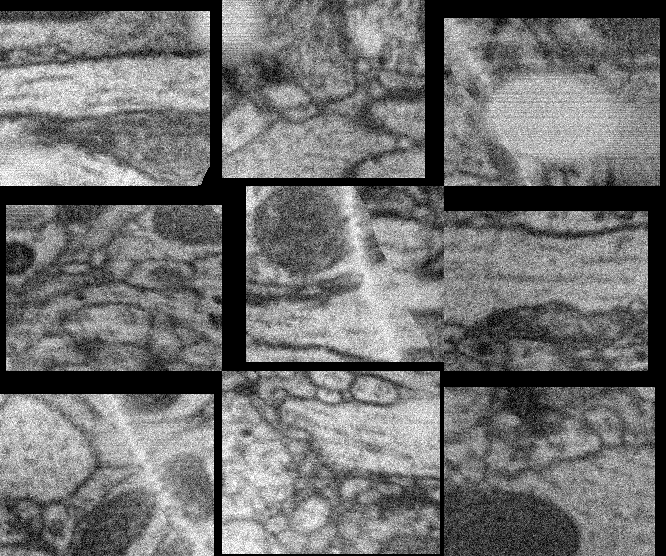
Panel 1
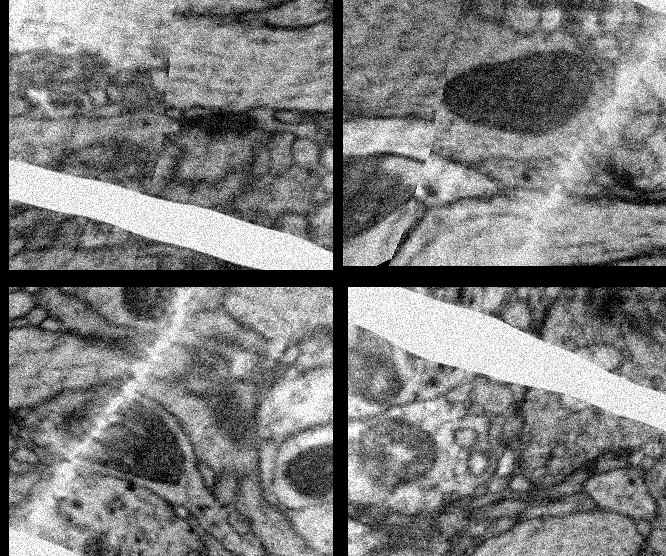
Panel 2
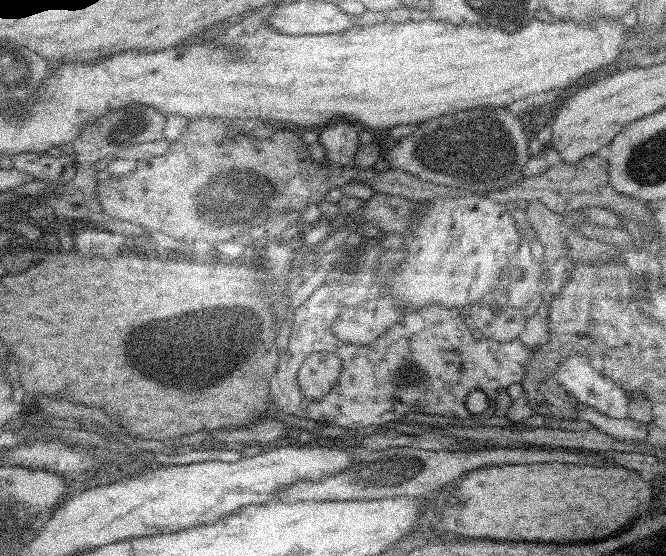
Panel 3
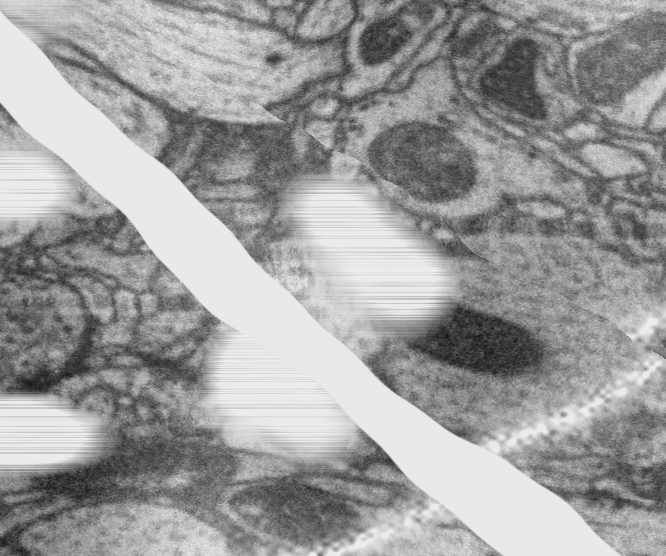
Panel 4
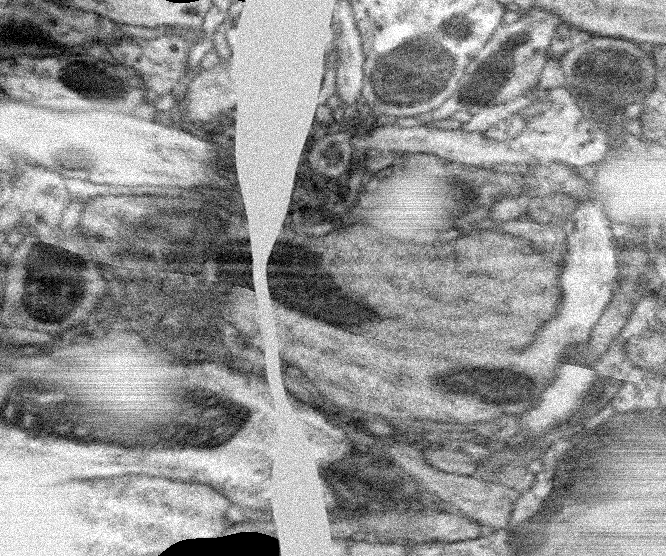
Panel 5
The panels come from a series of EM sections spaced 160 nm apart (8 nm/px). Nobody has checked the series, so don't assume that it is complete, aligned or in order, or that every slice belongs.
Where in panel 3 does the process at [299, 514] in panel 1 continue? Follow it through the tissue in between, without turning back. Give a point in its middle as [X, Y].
[341, 142]

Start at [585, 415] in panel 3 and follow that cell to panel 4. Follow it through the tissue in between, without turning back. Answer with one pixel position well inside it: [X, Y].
[95, 410]

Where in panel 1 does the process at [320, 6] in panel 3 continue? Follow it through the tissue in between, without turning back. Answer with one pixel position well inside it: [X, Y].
[379, 392]

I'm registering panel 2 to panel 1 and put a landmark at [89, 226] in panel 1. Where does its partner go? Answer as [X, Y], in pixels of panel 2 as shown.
[235, 474]

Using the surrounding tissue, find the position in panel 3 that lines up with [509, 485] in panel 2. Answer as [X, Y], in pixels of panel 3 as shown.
[516, 425]

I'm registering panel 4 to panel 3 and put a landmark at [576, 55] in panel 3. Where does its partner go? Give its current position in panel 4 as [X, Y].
[96, 38]

